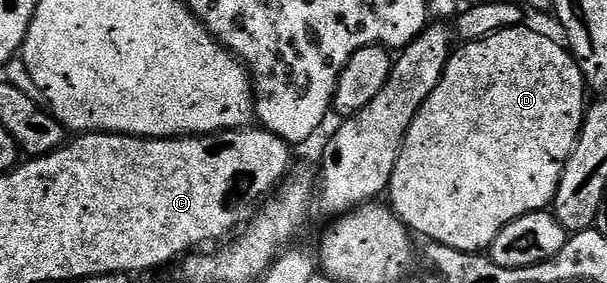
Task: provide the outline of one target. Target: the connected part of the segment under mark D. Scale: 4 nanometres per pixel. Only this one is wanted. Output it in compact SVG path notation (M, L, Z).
M527 25L515 26L509 30L500 30L477 42L461 45L452 55L448 67L444 69L442 80L434 92L422 104L422 108L414 116L410 128L404 137L404 146L394 168L392 185L390 187L390 205L403 219L404 225L412 231L413 235L424 237L428 242L437 242L450 248L458 248L462 252L484 252L491 247L492 241L514 220L535 210L548 210L556 200L560 181L563 178L564 168L568 158L575 150L579 140L580 130L583 128L586 113L584 90L586 83L580 65L572 57L572 51L567 45L555 42L548 34L540 30L528 30Z

